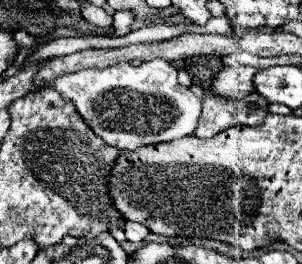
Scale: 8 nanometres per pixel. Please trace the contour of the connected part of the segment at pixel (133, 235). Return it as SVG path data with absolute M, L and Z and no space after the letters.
M127 221L125 235L127 235L127 241L141 243L141 241L145 241L145 237L149 235L149 229L147 229L145 225L141 225L141 223L131 223L131 221Z

